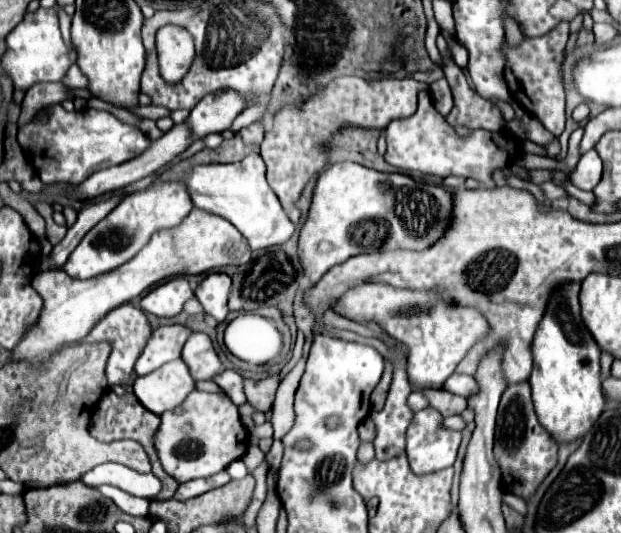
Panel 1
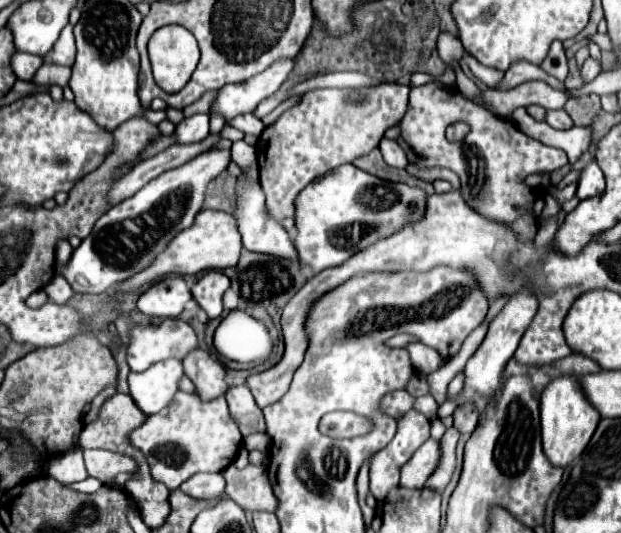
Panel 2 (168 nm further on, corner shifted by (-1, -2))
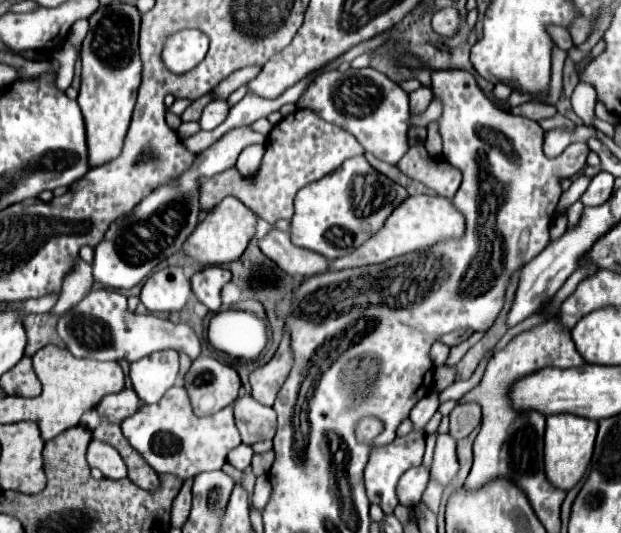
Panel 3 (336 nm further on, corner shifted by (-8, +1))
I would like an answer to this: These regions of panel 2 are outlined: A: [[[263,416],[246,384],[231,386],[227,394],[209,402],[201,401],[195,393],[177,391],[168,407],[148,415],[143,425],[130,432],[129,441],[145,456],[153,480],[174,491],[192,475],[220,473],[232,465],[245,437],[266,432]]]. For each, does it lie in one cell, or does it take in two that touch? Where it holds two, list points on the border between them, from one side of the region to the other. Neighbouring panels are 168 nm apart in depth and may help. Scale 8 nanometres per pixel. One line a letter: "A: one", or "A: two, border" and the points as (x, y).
A: two, border (224, 395), (229, 414), (243, 438)

